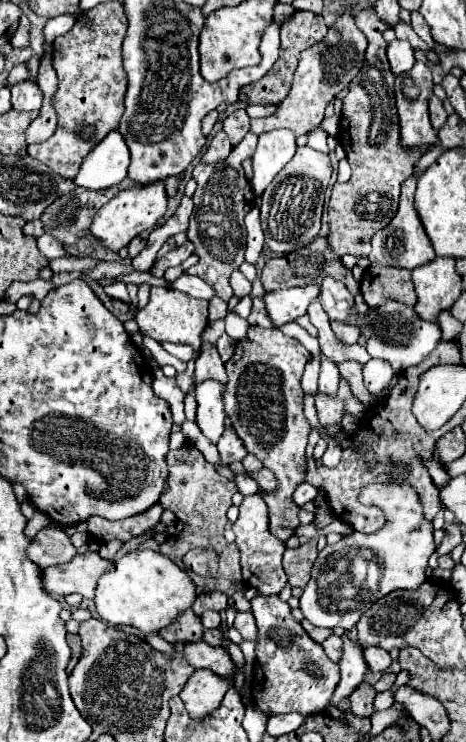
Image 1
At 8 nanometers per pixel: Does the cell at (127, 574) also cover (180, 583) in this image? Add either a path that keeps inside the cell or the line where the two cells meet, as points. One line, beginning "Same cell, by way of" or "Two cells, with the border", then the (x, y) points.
Same cell, by way of (152, 576)

